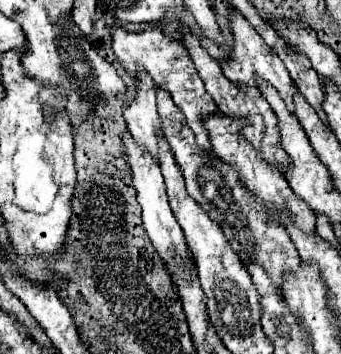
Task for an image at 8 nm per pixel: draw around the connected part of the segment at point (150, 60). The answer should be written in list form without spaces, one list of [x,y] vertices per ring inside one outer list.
[[[112,27],[112,41],[114,41],[114,53],[116,53],[118,61],[122,63],[122,67],[130,75],[136,75],[138,67],[144,67],[148,71],[148,75],[156,81],[158,87],[170,91],[174,103],[186,115],[188,127],[196,135],[196,143],[202,149],[210,151],[212,145],[210,145],[208,133],[206,133],[200,117],[214,113],[216,103],[212,101],[212,97],[204,89],[204,83],[202,83],[202,79],[200,79],[200,75],[198,75],[198,71],[196,71],[196,67],[194,67],[194,63],[192,63],[192,59],[188,55],[186,47],[184,47],[184,43],[174,39],[172,35],[166,35],[162,27],[150,27],[146,31],[136,31],[136,33],[128,33],[122,27]]]

